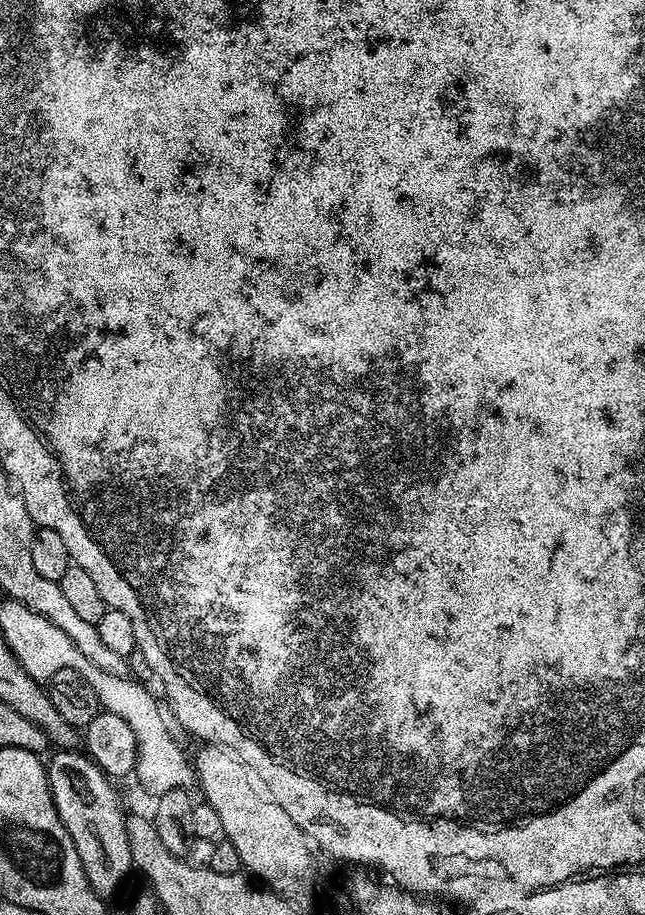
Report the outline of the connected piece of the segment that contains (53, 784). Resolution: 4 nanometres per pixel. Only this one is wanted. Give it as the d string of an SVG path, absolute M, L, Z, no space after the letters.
M60 750L57 756L47 761L48 785L54 806L58 810L58 818L62 826L70 834L70 838L76 844L78 858L82 858L82 866L86 870L86 878L92 889L101 894L116 892L124 884L128 875L133 875L132 855L130 854L130 842L126 834L125 809L120 809L120 796L112 789L113 781L104 775L104 772L92 757L80 750Z

